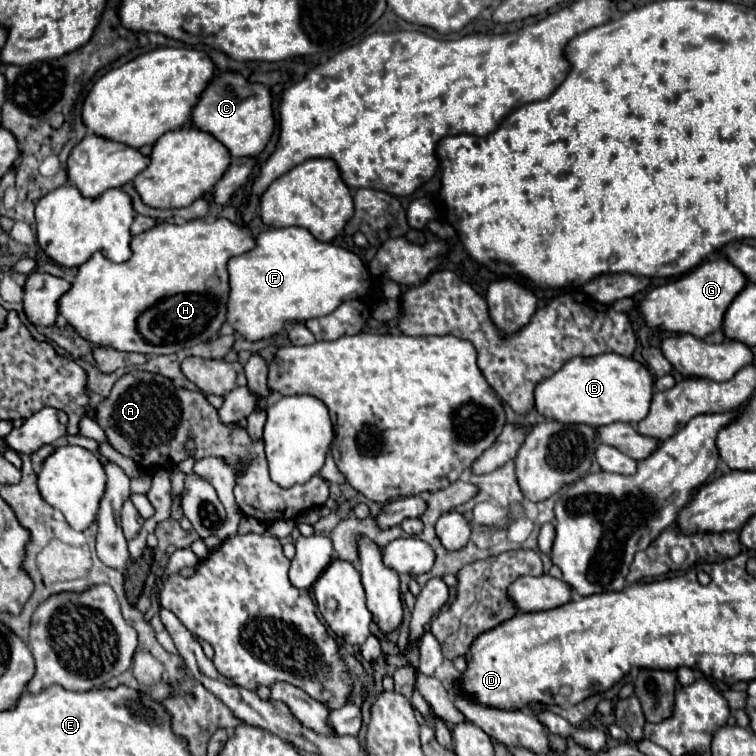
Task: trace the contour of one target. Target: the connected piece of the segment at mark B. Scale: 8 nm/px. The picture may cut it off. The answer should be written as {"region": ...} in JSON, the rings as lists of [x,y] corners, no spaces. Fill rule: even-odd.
{"region":[[[600,354],[592,358],[572,358],[550,378],[534,388],[536,410],[548,420],[562,424],[606,426],[612,422],[638,424],[644,420],[652,400],[652,376],[636,360],[620,354]]]}

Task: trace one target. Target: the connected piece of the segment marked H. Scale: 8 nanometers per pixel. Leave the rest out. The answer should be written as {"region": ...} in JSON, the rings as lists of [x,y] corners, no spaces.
{"region":[[[190,220],[182,226],[160,222],[152,230],[142,232],[130,242],[132,258],[116,264],[108,258],[94,254],[88,262],[78,266],[76,278],[68,292],[58,300],[58,312],[76,330],[80,338],[92,346],[114,348],[118,352],[140,352],[148,356],[174,354],[184,346],[206,342],[216,336],[226,322],[228,300],[228,272],[226,262],[232,256],[244,254],[254,248],[254,238],[246,226],[236,226],[230,220]]]}

